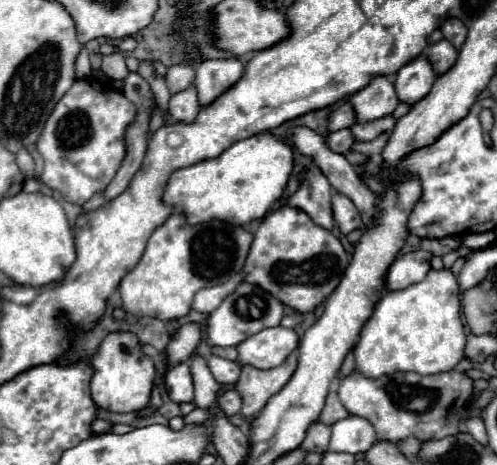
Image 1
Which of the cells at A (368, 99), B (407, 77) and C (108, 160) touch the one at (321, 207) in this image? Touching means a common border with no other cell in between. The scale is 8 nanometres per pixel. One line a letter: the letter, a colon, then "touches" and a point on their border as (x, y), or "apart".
A: apart
B: apart
C: apart

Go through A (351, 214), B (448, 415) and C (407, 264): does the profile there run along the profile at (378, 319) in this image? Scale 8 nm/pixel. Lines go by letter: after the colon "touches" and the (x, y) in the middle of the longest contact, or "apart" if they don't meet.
A: apart
B: touches (403, 371)
C: touches (408, 285)

